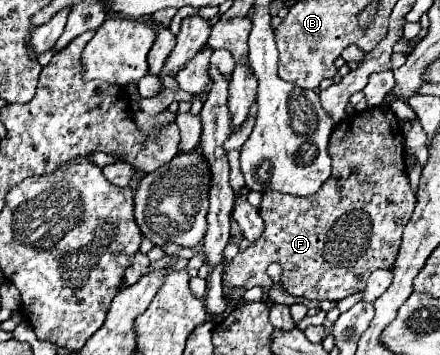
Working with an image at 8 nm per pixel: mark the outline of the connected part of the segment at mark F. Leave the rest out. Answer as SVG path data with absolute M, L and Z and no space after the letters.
M388 105L366 109L340 121L330 137L328 151L332 157L332 175L328 177L328 181L318 189L318 193L310 197L284 195L272 189L264 193L260 215L266 223L266 229L256 243L248 245L246 251L238 253L232 259L224 275L224 287L234 285L252 289L260 285L264 291L268 291L272 287L272 279L266 269L270 263L280 263L280 285L288 293L304 297L308 301L340 301L356 291L362 291L372 271L390 267L394 263L394 257L398 255L404 227L410 221L416 205L416 197L414 193L410 193L406 175L404 138L398 127L398 119L388 109Z

